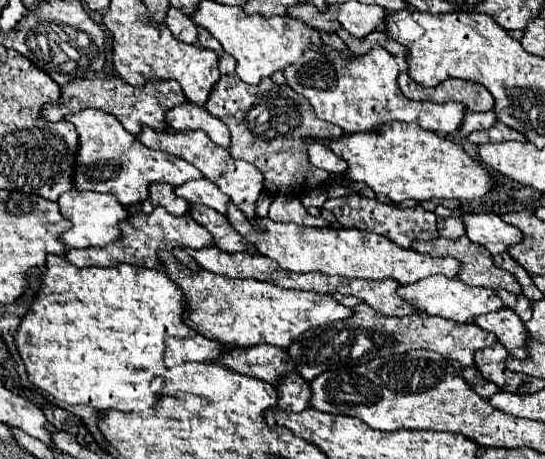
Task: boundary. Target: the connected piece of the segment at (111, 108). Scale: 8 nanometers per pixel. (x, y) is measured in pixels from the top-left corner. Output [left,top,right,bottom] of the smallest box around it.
[42,78,186,134]

